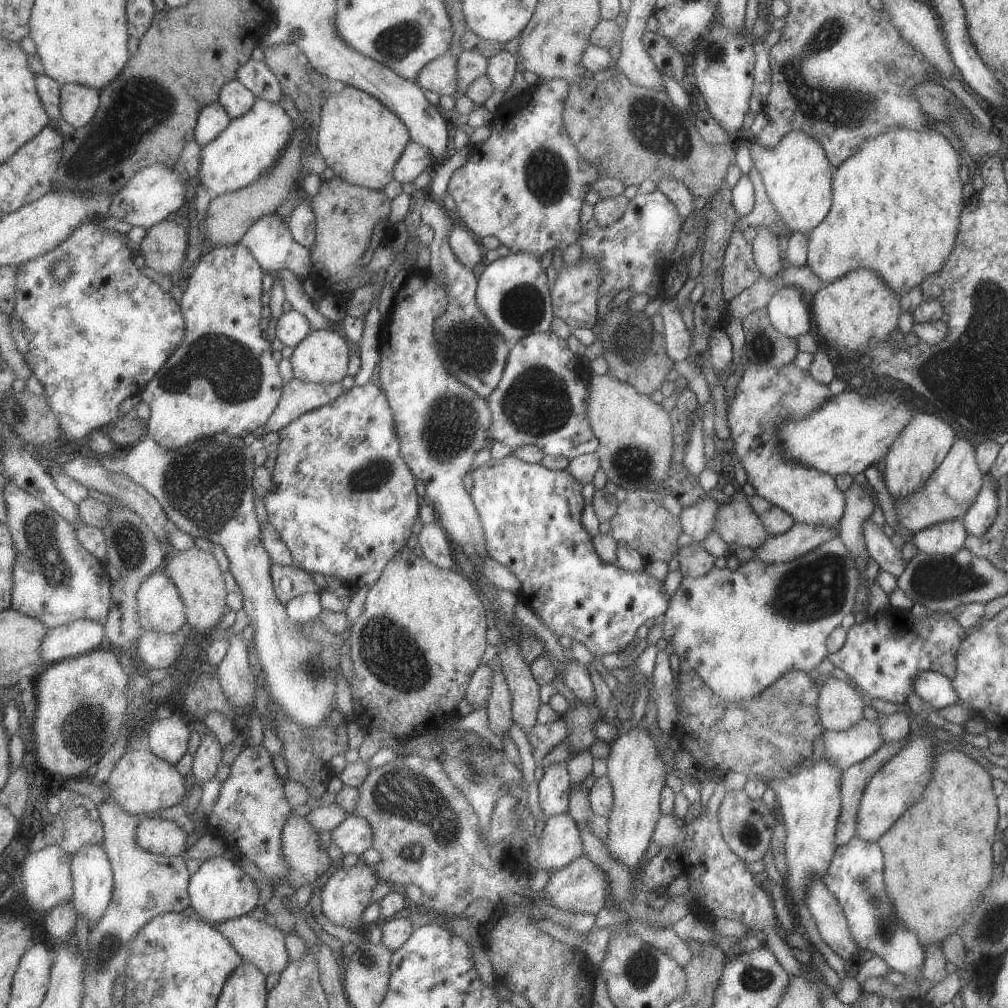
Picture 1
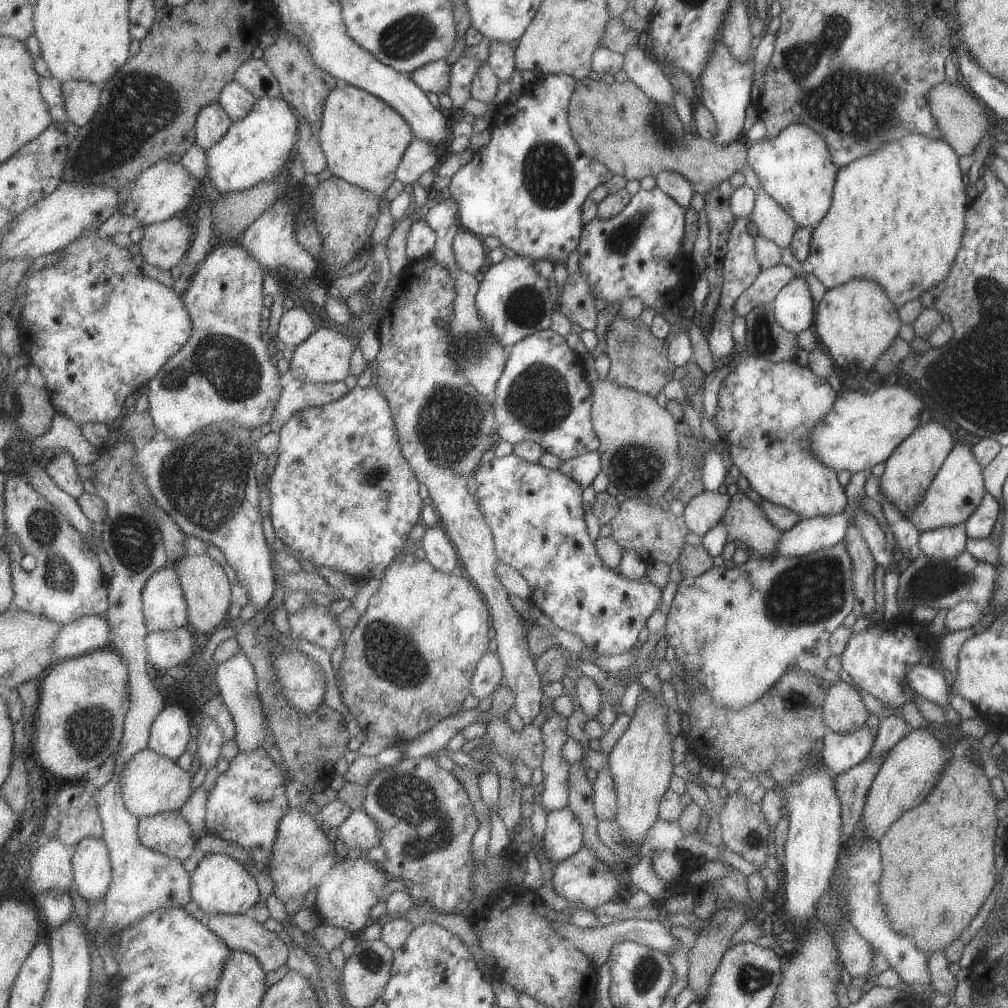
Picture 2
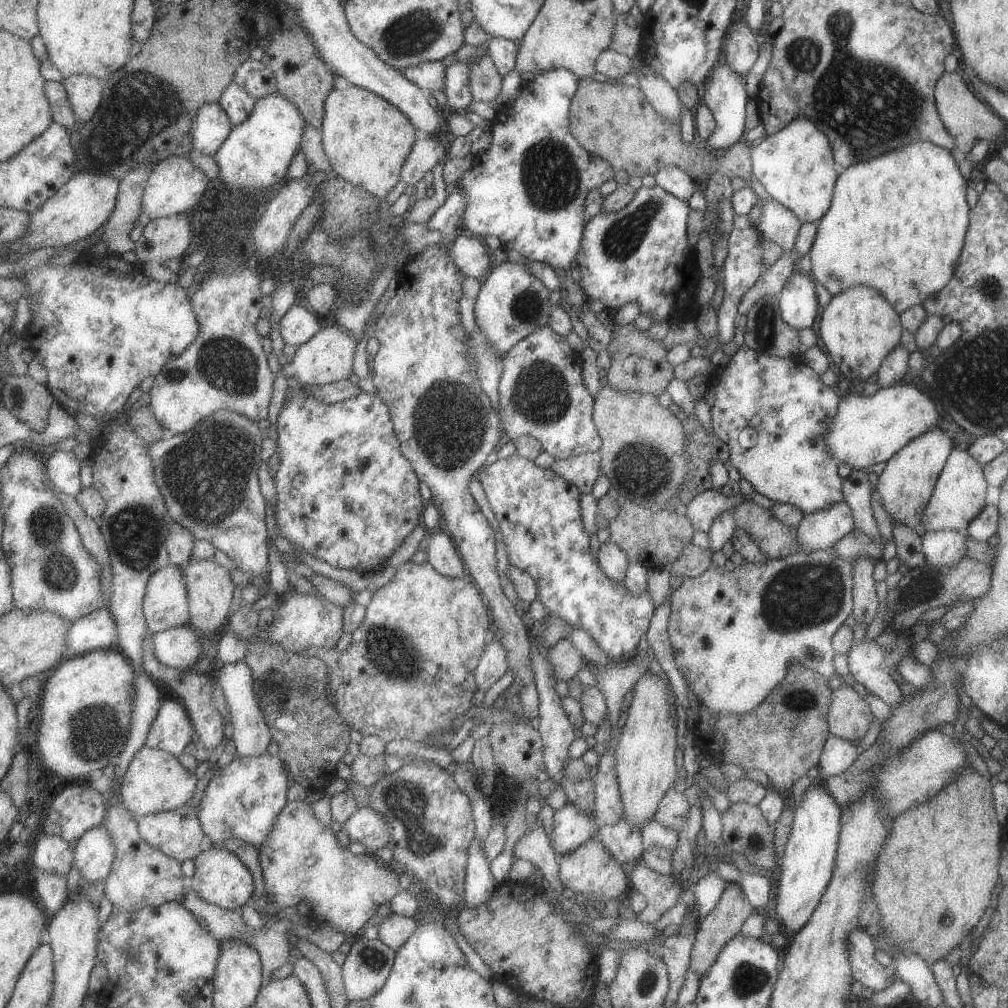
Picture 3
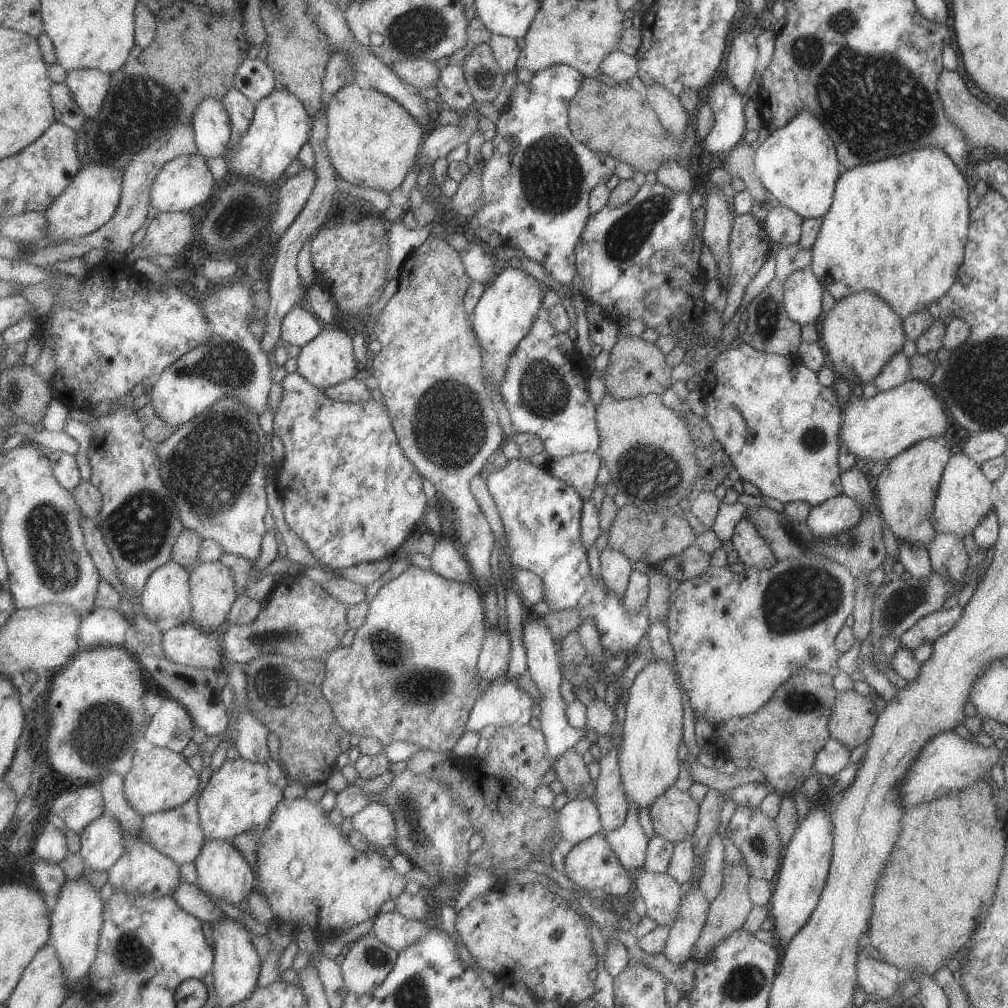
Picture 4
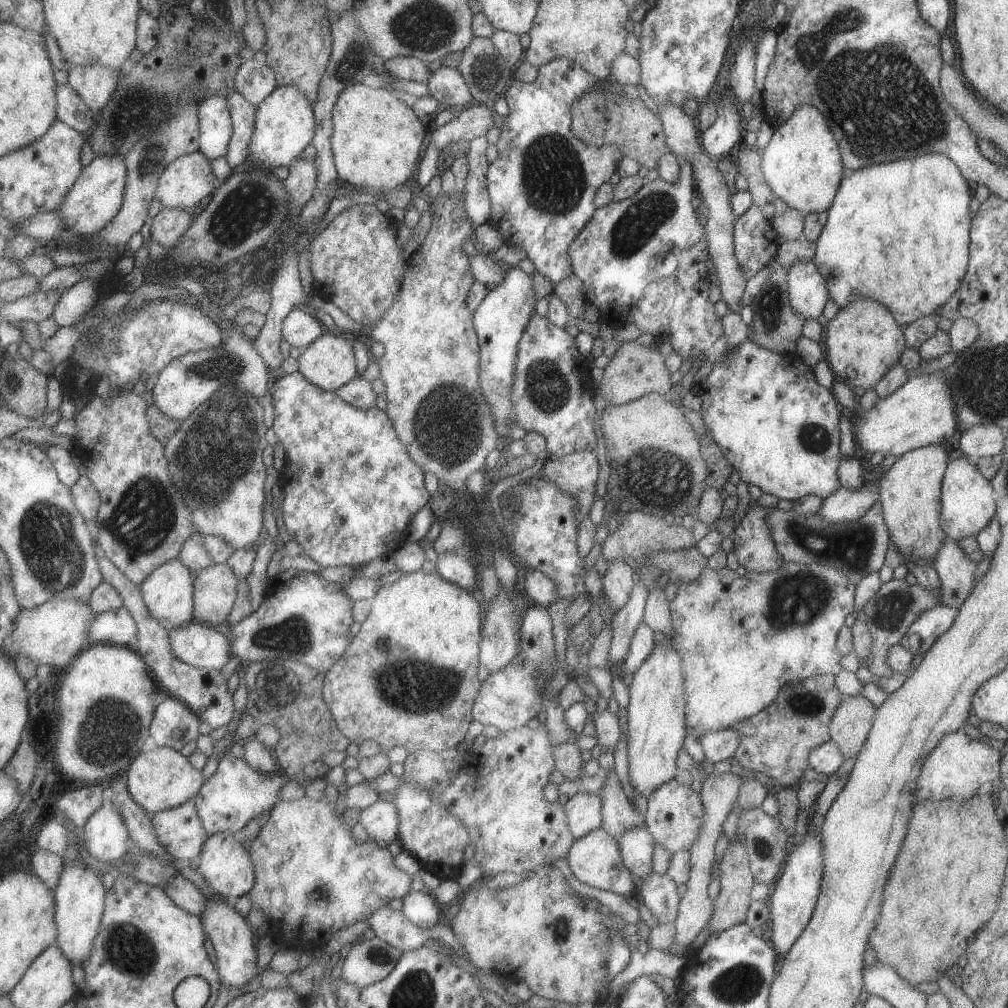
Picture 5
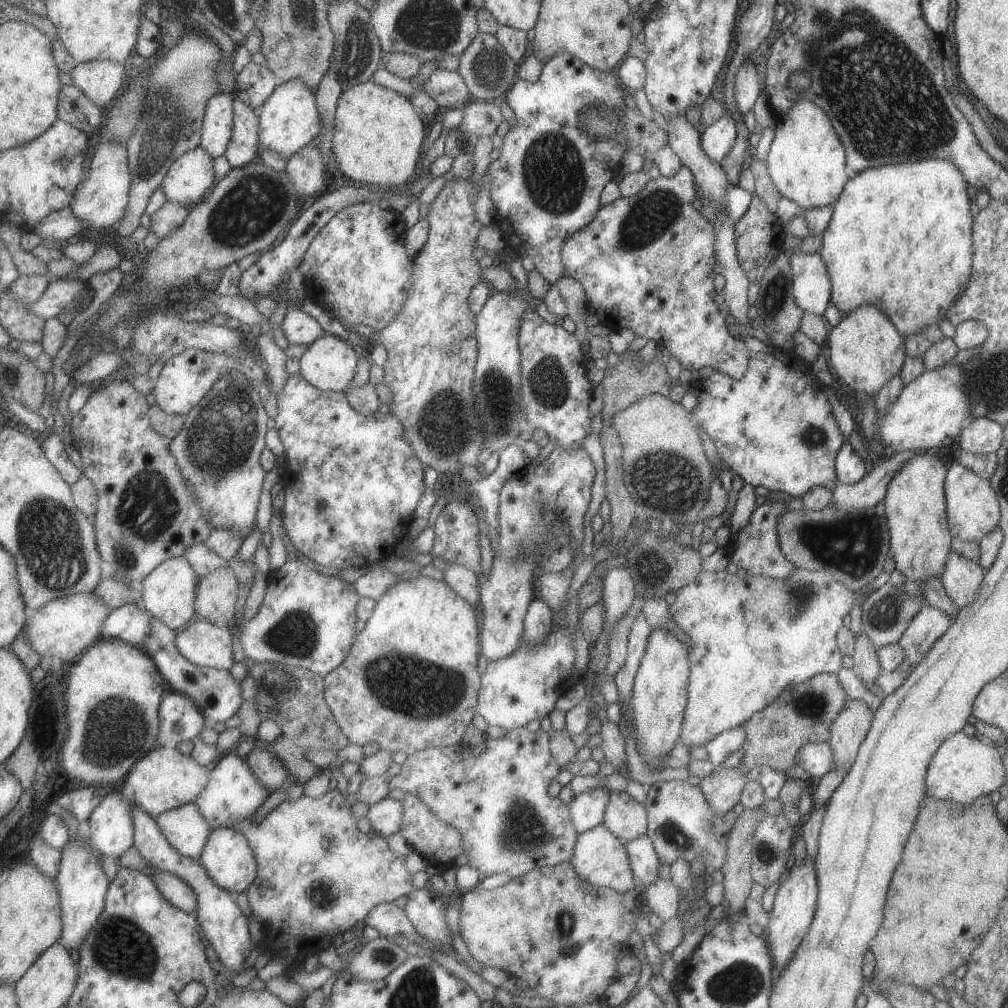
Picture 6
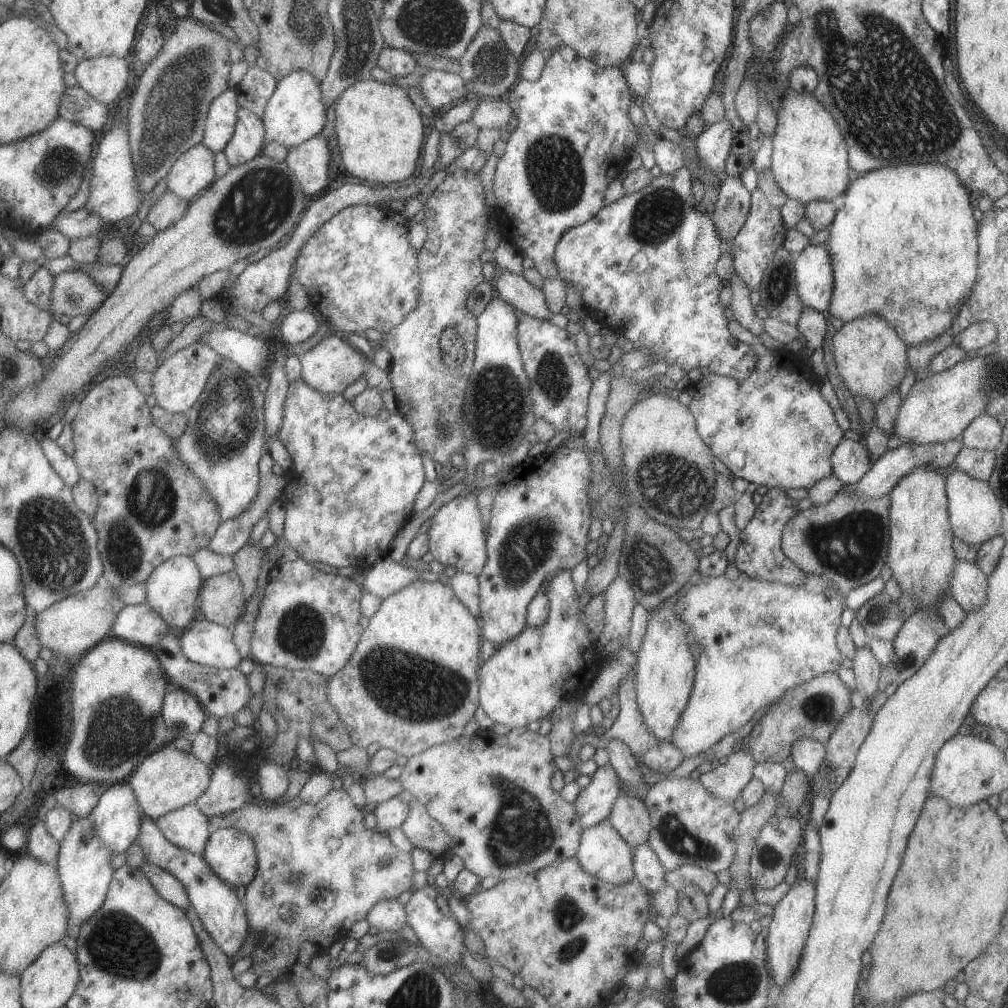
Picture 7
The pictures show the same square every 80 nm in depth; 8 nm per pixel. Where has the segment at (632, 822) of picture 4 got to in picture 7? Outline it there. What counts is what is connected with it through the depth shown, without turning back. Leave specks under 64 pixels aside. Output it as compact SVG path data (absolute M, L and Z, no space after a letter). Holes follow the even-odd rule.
M648 843L632 848L632 853L634 876L637 878L637 882L648 893L656 893L665 884L663 876L665 876L666 870L656 854L649 848Z

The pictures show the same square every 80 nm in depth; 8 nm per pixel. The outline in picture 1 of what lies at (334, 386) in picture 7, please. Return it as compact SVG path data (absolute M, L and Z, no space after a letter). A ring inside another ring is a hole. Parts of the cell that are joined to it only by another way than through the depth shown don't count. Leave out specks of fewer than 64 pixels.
M318 330L312 333L294 349L291 357L295 379L308 383L338 383L349 374L349 353L354 350L349 340L335 330Z

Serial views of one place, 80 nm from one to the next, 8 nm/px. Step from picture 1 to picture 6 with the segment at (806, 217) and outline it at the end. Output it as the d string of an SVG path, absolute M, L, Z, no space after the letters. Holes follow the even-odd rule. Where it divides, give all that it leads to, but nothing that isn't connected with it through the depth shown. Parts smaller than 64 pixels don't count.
M797 99L789 110L776 116L774 135L766 156L769 178L781 197L788 198L803 210L833 205L841 194L850 173L846 168L843 145L837 140L834 128L816 104Z

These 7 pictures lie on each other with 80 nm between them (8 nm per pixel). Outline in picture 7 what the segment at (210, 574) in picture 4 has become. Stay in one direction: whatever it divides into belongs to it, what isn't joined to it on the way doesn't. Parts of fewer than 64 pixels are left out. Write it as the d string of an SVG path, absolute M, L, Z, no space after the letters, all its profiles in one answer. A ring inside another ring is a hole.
M236 570L205 582L199 607L208 621L232 628L245 614L245 606L244 584Z

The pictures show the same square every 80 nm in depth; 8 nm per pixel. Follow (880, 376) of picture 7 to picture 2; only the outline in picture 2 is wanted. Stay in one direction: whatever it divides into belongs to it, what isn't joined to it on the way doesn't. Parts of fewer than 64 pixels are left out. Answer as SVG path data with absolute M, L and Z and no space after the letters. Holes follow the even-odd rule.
M853 279L842 285L826 290L823 299L815 306L815 332L819 336L819 342L827 348L827 352L836 366L841 370L873 370L875 361L889 348L892 340L898 336L899 320L898 312L893 303L887 298L885 291L873 281L867 279Z

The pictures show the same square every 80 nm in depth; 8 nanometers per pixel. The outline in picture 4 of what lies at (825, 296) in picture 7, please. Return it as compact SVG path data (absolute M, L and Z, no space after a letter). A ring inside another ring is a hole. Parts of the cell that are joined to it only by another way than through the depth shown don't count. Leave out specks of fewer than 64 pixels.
M803 266L790 272L782 282L783 306L787 316L801 325L815 323L821 314L822 284L812 273L811 267Z

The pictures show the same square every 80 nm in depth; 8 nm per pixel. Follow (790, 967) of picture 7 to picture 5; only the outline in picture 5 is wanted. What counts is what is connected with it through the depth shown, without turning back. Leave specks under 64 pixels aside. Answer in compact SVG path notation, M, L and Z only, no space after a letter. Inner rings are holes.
M808 829L801 843L794 843L789 847L786 856L783 873L775 884L771 894L770 919L771 932L766 934L766 939L775 949L777 956L785 956L790 946L797 940L797 937L803 932L811 918L816 898L820 891L820 882L822 875L820 830L809 833Z

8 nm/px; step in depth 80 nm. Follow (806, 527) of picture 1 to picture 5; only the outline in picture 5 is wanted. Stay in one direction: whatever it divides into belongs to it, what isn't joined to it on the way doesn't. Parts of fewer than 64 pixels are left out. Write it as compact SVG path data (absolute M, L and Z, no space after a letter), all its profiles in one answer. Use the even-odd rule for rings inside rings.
M879 480L864 482L855 490L839 487L823 499L819 513L828 523L857 520L879 498Z

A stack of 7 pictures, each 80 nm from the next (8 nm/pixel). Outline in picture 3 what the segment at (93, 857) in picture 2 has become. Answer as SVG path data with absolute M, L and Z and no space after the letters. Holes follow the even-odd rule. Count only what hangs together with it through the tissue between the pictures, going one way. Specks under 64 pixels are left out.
M105 822L88 830L78 840L74 851L74 864L81 872L82 882L107 880L116 859L117 847Z

